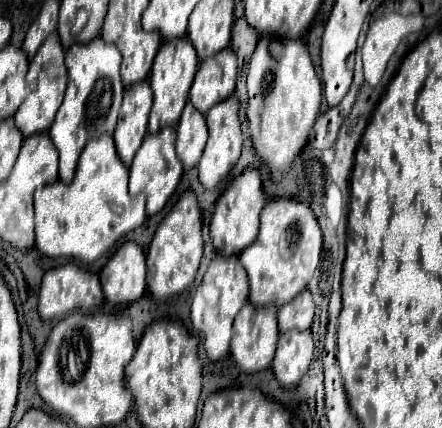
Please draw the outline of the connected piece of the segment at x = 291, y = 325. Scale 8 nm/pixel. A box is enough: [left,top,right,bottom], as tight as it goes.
[278,289,314,333]

